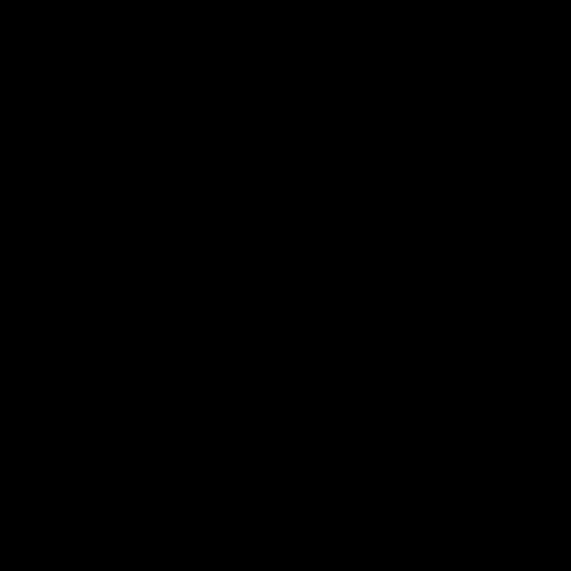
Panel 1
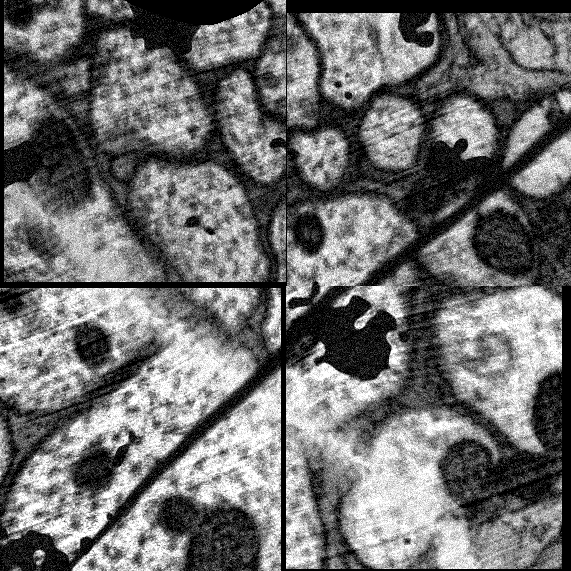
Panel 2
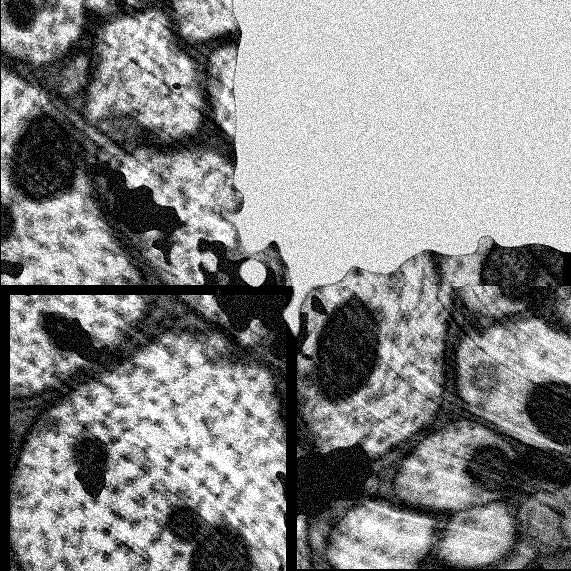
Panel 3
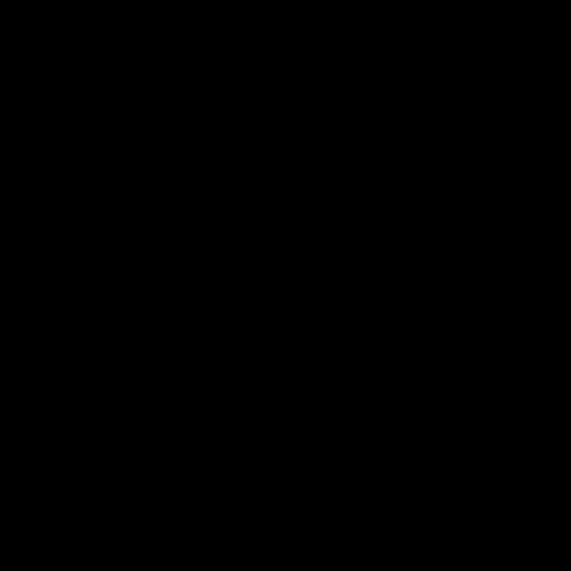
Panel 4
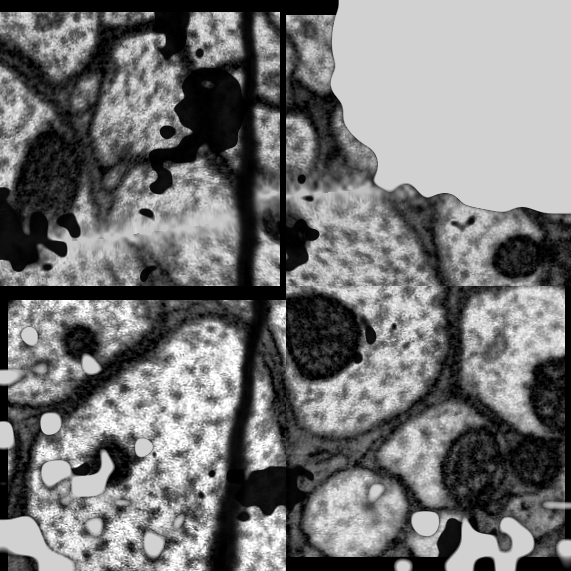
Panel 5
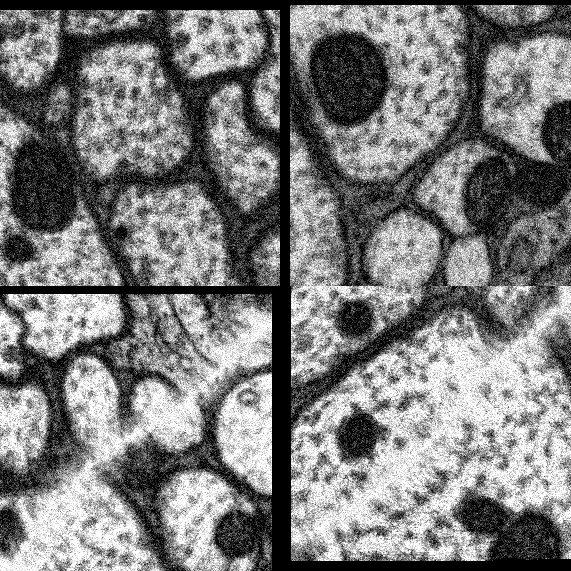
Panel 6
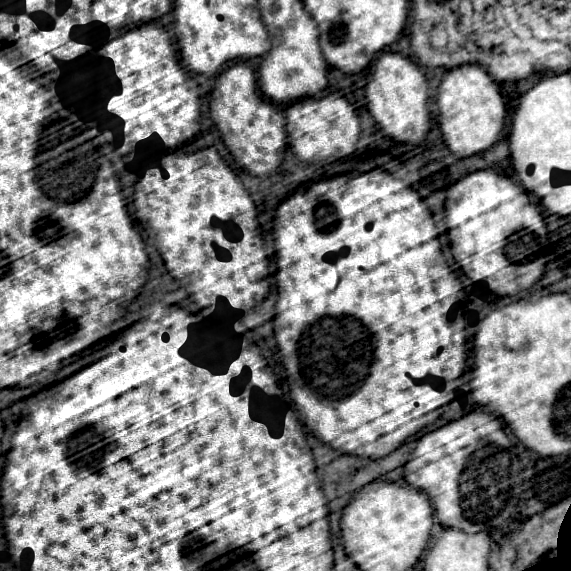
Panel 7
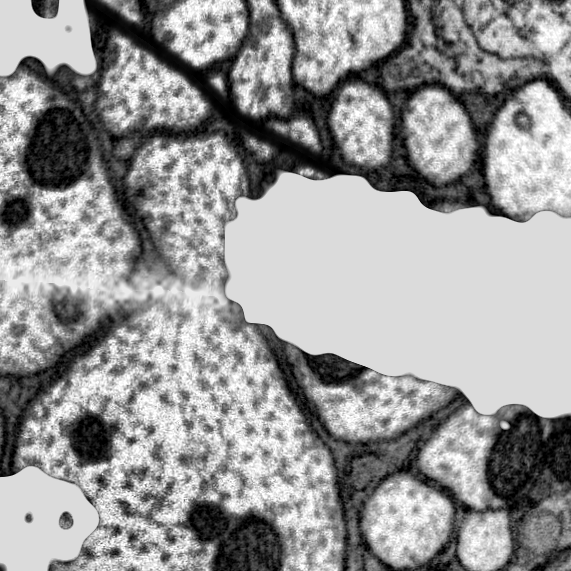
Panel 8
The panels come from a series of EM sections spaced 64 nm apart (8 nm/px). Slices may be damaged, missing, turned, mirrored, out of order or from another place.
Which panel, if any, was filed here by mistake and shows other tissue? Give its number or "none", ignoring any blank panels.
none

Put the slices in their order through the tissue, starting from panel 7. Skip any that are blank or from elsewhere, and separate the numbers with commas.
7, 5, 6, 8, 2, 3

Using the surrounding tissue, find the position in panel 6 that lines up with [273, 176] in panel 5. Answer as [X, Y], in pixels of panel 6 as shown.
[20, 472]

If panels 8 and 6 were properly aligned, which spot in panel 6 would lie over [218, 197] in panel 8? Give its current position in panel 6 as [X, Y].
[188, 244]

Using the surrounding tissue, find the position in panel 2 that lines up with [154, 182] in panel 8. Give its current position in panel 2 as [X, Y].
[160, 206]

